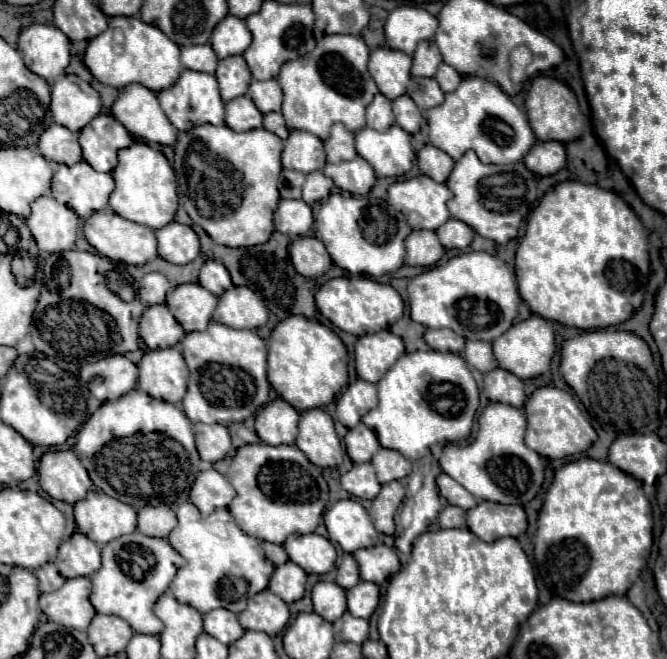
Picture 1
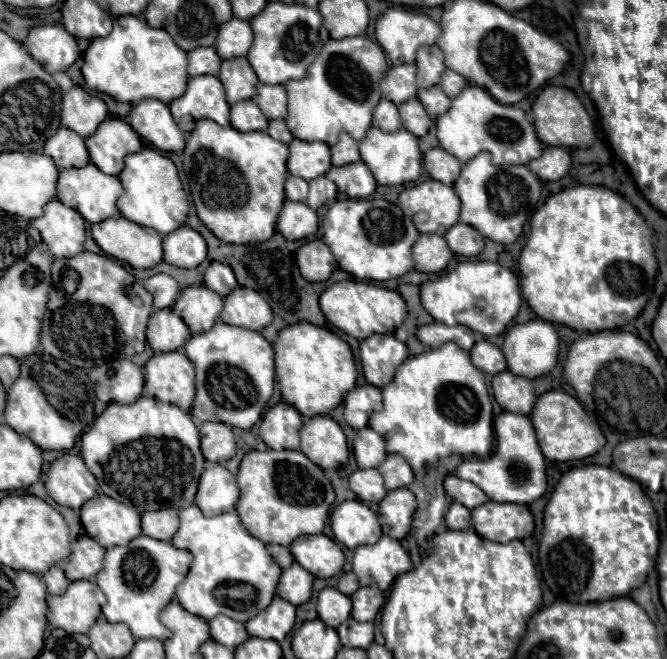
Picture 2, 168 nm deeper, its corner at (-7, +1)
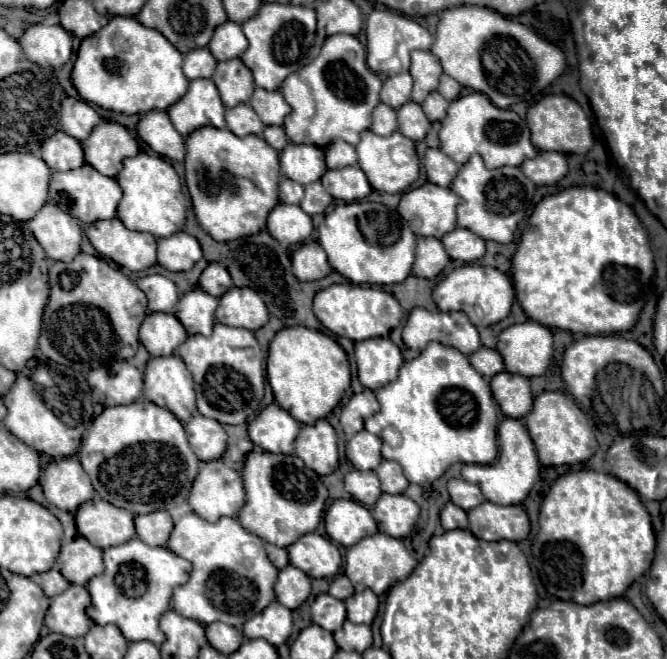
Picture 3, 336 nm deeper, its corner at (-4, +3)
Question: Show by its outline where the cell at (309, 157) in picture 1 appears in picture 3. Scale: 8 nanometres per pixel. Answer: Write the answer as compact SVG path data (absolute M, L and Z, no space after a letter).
M294 145L280 153L280 173L300 185L308 185L318 181L326 171L324 151L312 145Z

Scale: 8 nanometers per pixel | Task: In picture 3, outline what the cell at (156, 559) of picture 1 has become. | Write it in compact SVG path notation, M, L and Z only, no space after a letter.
M138 537L104 549L104 575L88 581L88 593L92 597L86 609L88 617L96 625L116 625L128 641L152 641L164 643L164 633L158 627L158 619L170 609L172 591L184 585L190 577L192 563L174 555L164 547L148 547Z

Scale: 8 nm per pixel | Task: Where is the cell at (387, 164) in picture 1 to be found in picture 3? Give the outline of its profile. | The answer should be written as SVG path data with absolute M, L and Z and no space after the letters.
M362 131L360 143L356 145L356 153L358 153L360 169L368 175L368 181L376 191L384 191L390 195L402 193L418 179L420 169L418 169L418 155L414 149L414 141L400 135L398 131L388 137L380 137L372 131Z

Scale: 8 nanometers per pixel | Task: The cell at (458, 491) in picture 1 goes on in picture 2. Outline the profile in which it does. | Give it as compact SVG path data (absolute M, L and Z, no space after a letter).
M455 475L445 477L445 491L453 501L465 505L467 509L475 509L475 507L489 501L489 497L477 485L469 483L469 481L463 481Z

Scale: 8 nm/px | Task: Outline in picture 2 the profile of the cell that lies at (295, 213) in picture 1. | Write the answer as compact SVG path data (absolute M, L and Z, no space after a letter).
M285 201L277 219L277 231L289 241L311 237L317 233L317 213L307 203Z

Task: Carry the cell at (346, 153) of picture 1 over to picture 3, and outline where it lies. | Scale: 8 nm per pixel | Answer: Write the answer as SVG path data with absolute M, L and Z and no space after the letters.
M336 141L336 143L328 145L324 151L326 151L326 165L328 165L328 169L356 165L356 149L350 143Z

